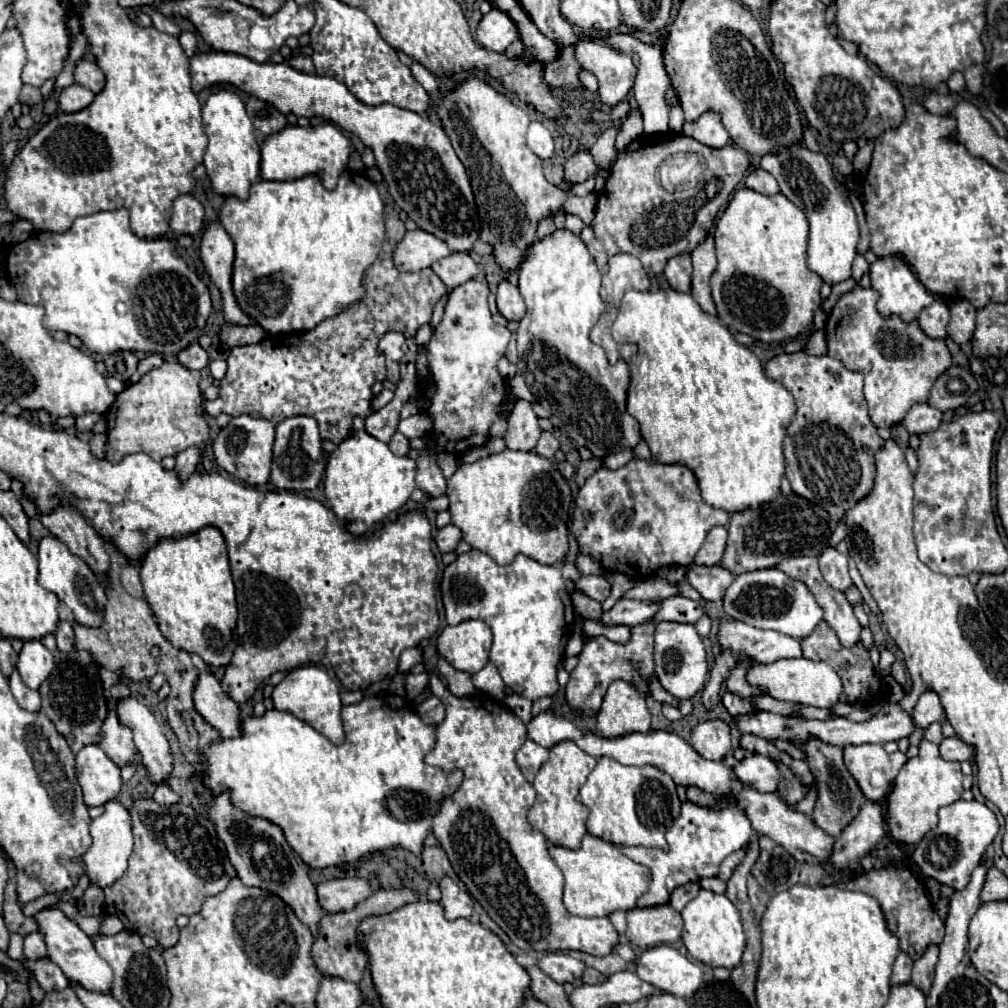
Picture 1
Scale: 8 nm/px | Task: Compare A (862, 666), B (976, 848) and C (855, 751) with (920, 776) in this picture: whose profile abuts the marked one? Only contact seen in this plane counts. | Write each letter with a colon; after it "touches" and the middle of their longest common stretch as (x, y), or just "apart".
A: apart
B: touches (937, 820)
C: touches (894, 779)

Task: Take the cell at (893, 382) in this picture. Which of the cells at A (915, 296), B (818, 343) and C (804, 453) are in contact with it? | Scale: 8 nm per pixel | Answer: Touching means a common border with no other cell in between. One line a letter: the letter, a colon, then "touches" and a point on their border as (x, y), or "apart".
A: touches (889, 314)
B: touches (825, 339)
C: touches (863, 385)

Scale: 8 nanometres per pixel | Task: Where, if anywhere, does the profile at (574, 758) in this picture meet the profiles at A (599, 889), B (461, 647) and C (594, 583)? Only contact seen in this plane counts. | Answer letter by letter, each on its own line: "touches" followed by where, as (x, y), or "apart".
A: touches (566, 846)
B: apart
C: apart

